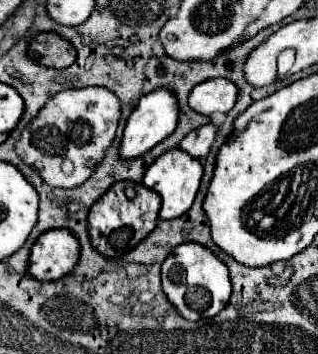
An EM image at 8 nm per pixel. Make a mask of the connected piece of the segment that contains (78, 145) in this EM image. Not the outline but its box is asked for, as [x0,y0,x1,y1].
[16,87,120,189]

